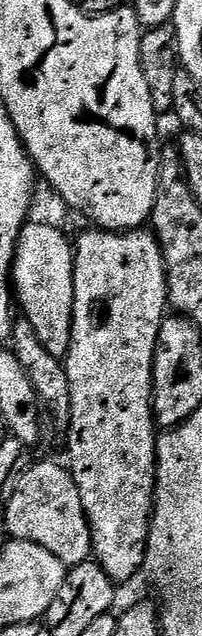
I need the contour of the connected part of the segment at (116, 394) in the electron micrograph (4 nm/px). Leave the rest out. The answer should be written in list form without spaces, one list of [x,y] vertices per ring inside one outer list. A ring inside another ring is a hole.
[[[90,229],[79,240],[75,239],[73,243],[74,258],[75,258],[75,300],[73,301],[72,313],[72,331],[71,331],[71,344],[69,345],[68,353],[65,358],[65,366],[67,368],[67,376],[69,377],[69,393],[71,394],[71,413],[69,416],[69,424],[71,428],[67,431],[67,451],[71,454],[71,463],[69,462],[69,470],[71,475],[75,478],[75,484],[79,490],[81,497],[81,505],[83,512],[87,518],[87,525],[91,530],[91,554],[94,562],[98,563],[99,567],[106,573],[108,579],[116,585],[127,583],[134,577],[138,571],[142,572],[145,567],[145,560],[147,558],[147,538],[151,532],[151,517],[155,513],[155,445],[157,442],[157,426],[155,420],[152,418],[152,384],[151,374],[153,373],[154,365],[154,349],[157,345],[159,327],[162,325],[165,312],[168,310],[169,304],[167,302],[167,270],[163,264],[163,251],[159,248],[159,240],[155,238],[154,234],[147,229],[136,229],[134,231],[125,231],[116,233],[114,231],[104,231],[102,229]]]

